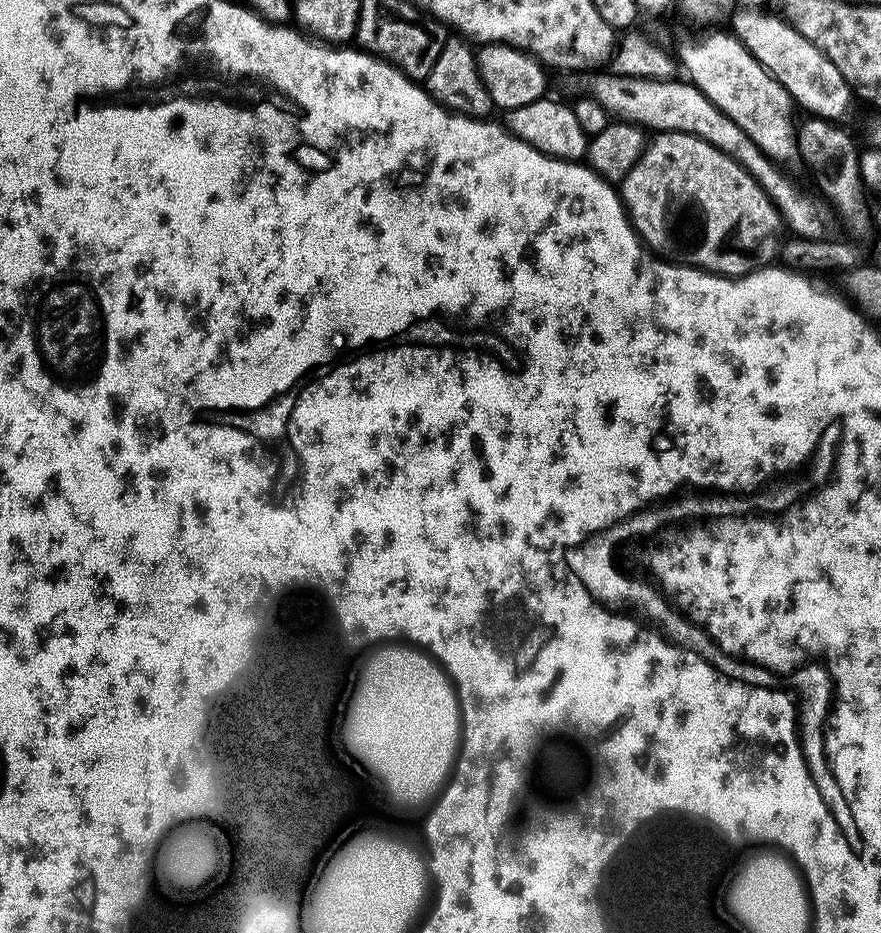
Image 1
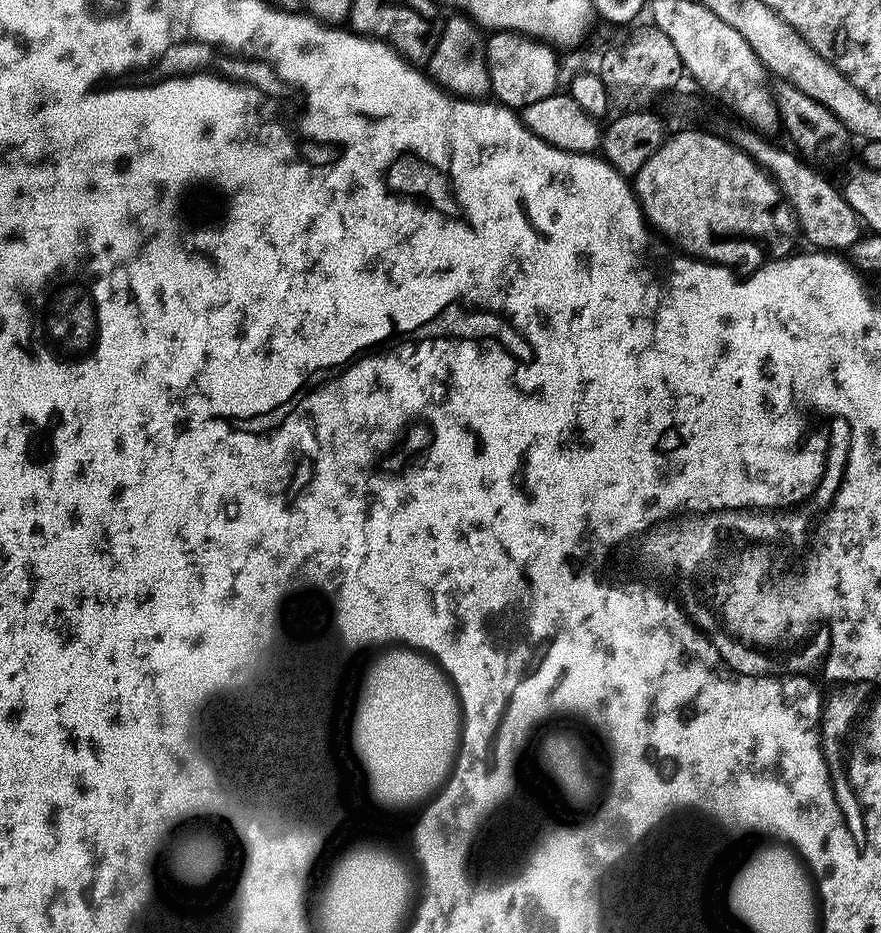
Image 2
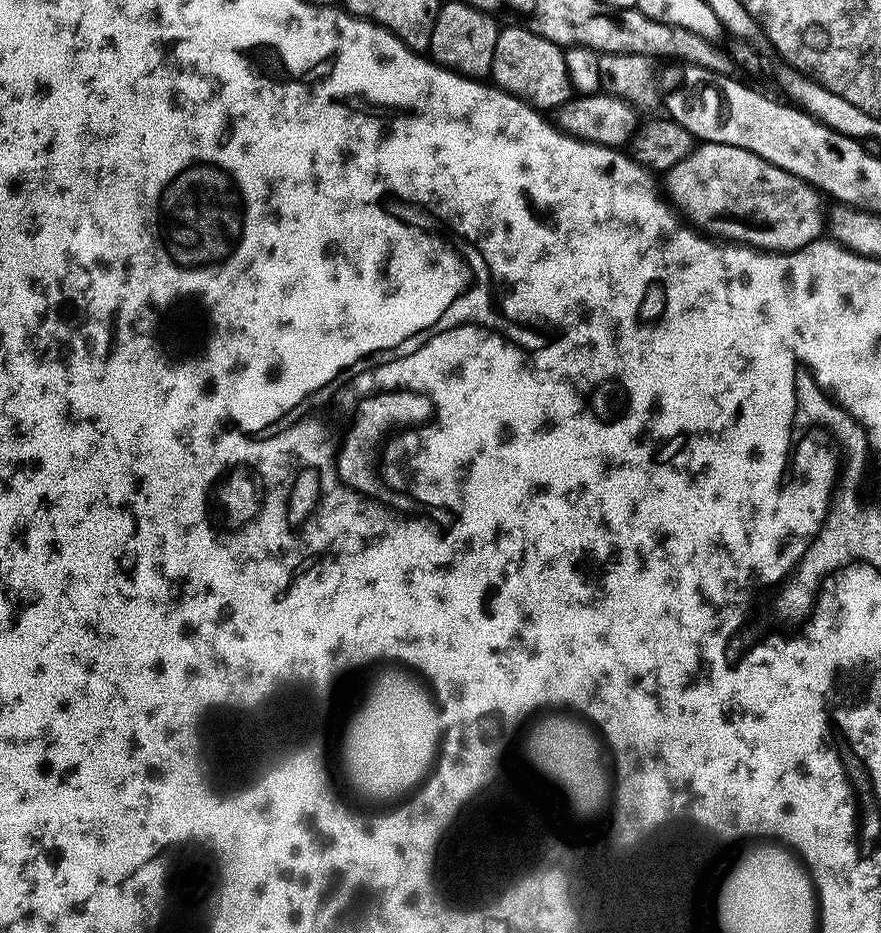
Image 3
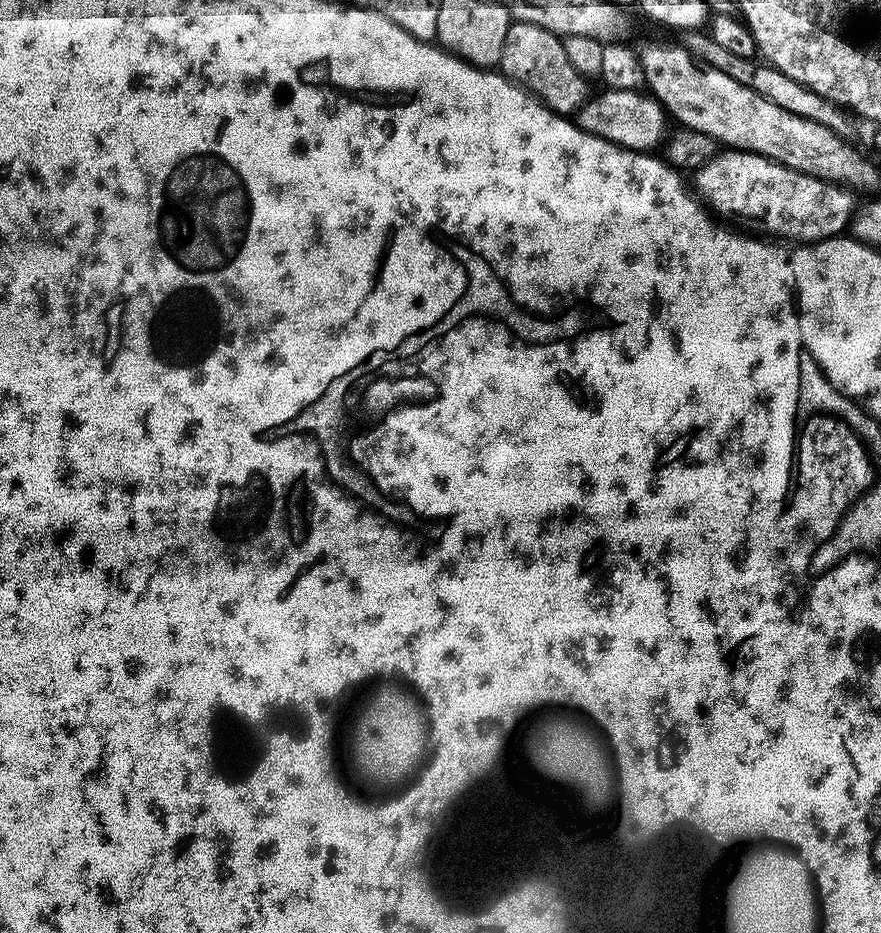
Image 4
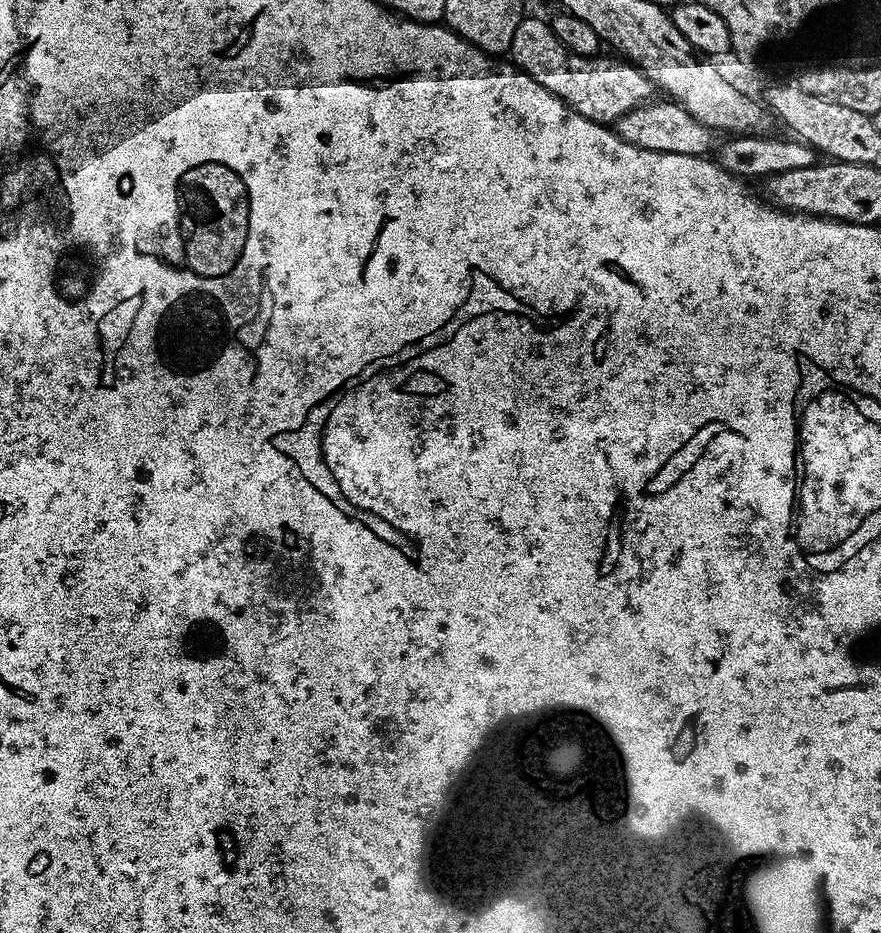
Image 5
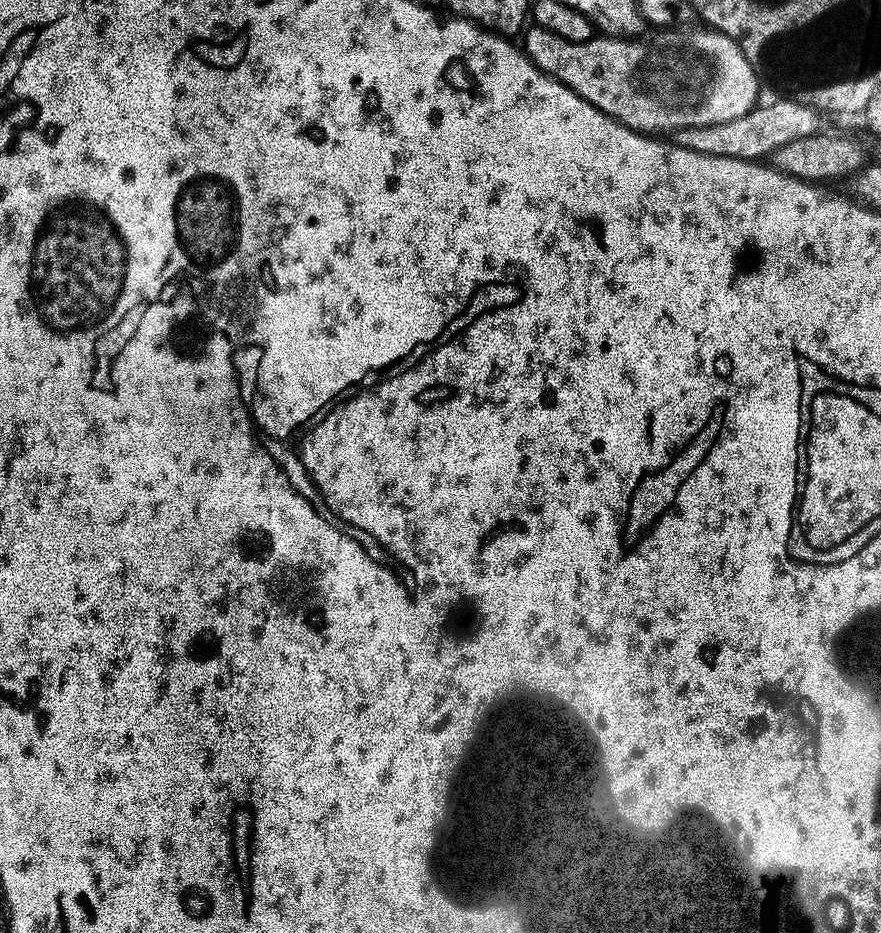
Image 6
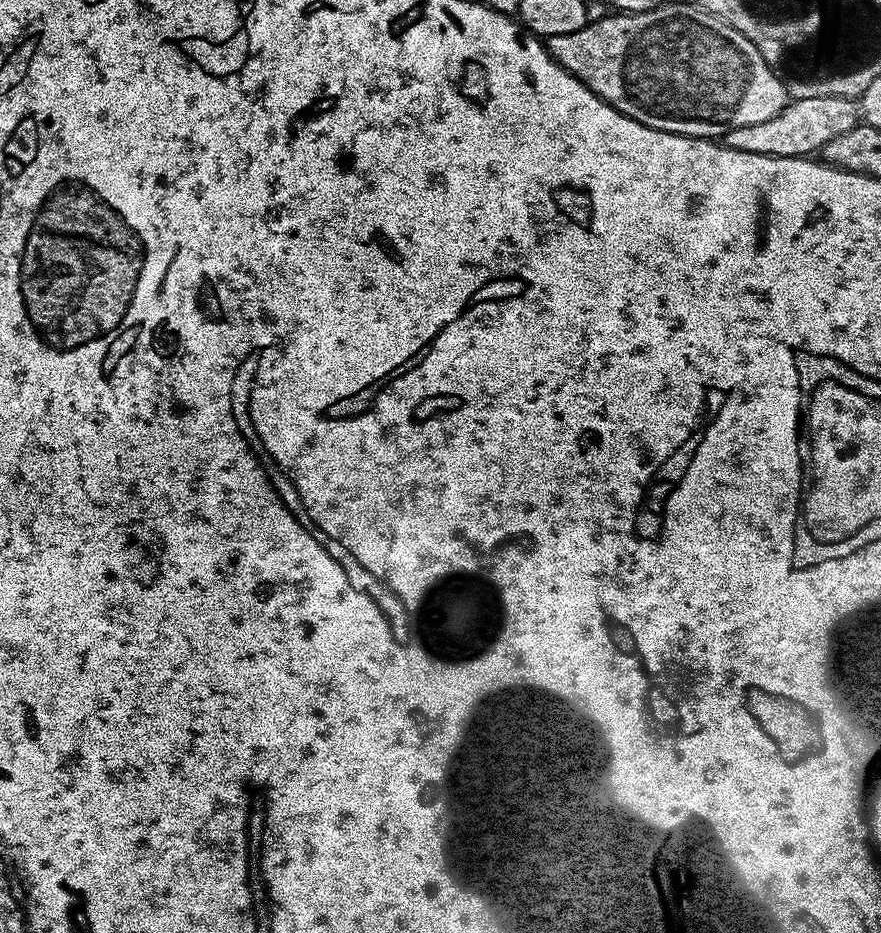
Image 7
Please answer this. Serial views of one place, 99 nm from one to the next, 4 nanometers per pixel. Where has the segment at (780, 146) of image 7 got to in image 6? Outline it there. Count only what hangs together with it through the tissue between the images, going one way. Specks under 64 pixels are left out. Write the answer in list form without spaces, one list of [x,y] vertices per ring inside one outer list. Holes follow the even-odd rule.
[[[791,98],[783,99],[776,100],[773,104],[757,103],[755,108],[742,114],[742,118],[730,118],[728,122],[718,122],[710,126],[682,128],[675,133],[675,143],[682,148],[689,148],[702,154],[763,161],[778,146],[784,146],[786,142],[794,142],[794,138],[815,136],[818,131],[817,109],[813,108],[811,104],[799,104],[797,100]]]

